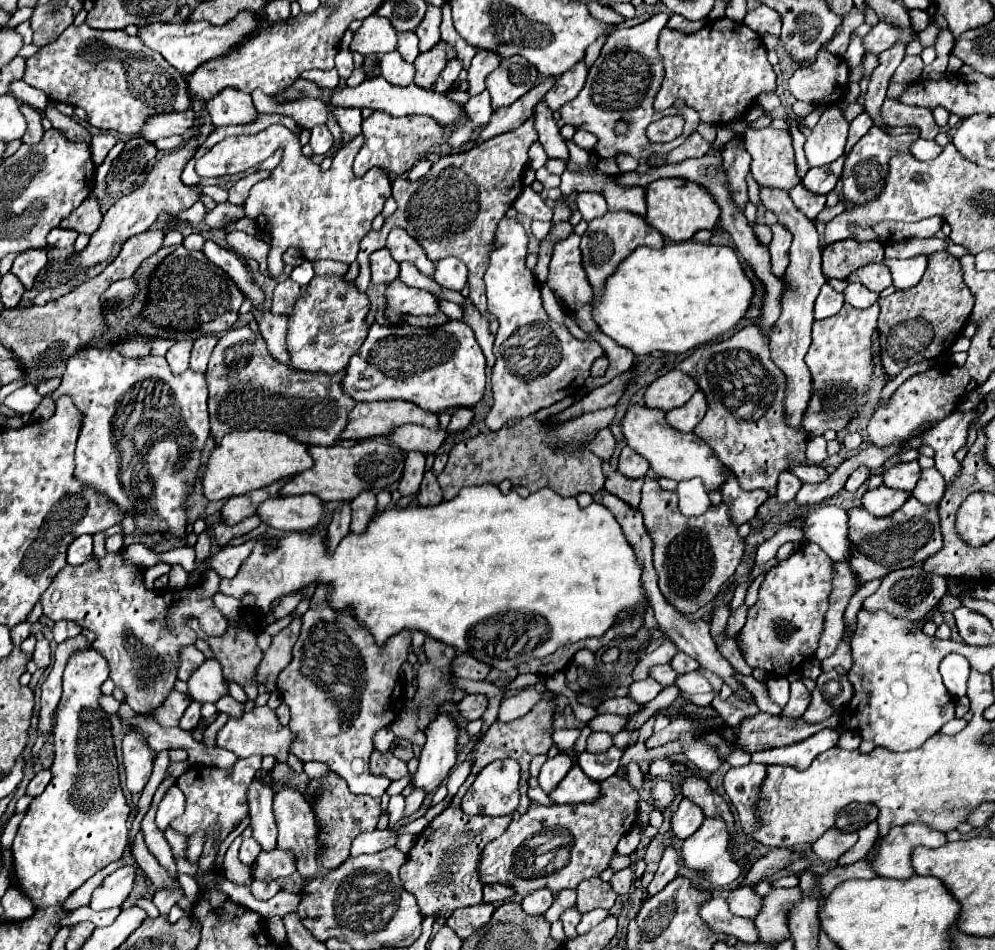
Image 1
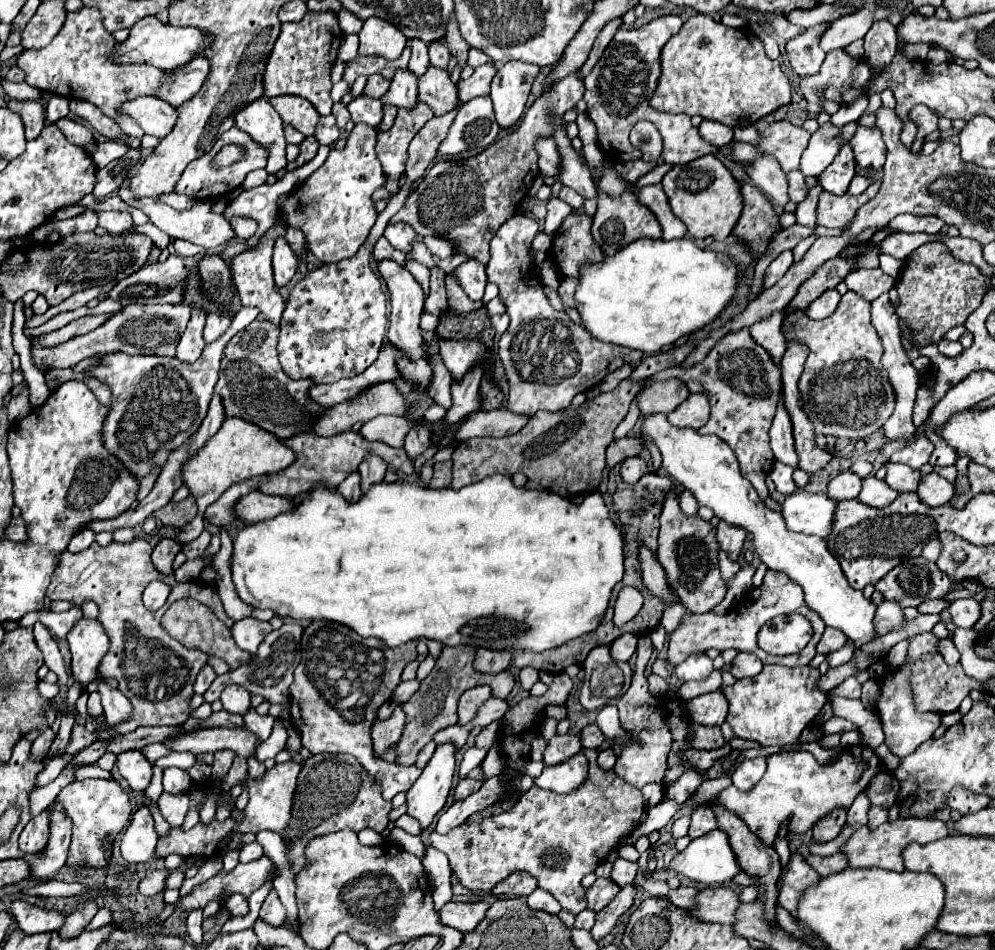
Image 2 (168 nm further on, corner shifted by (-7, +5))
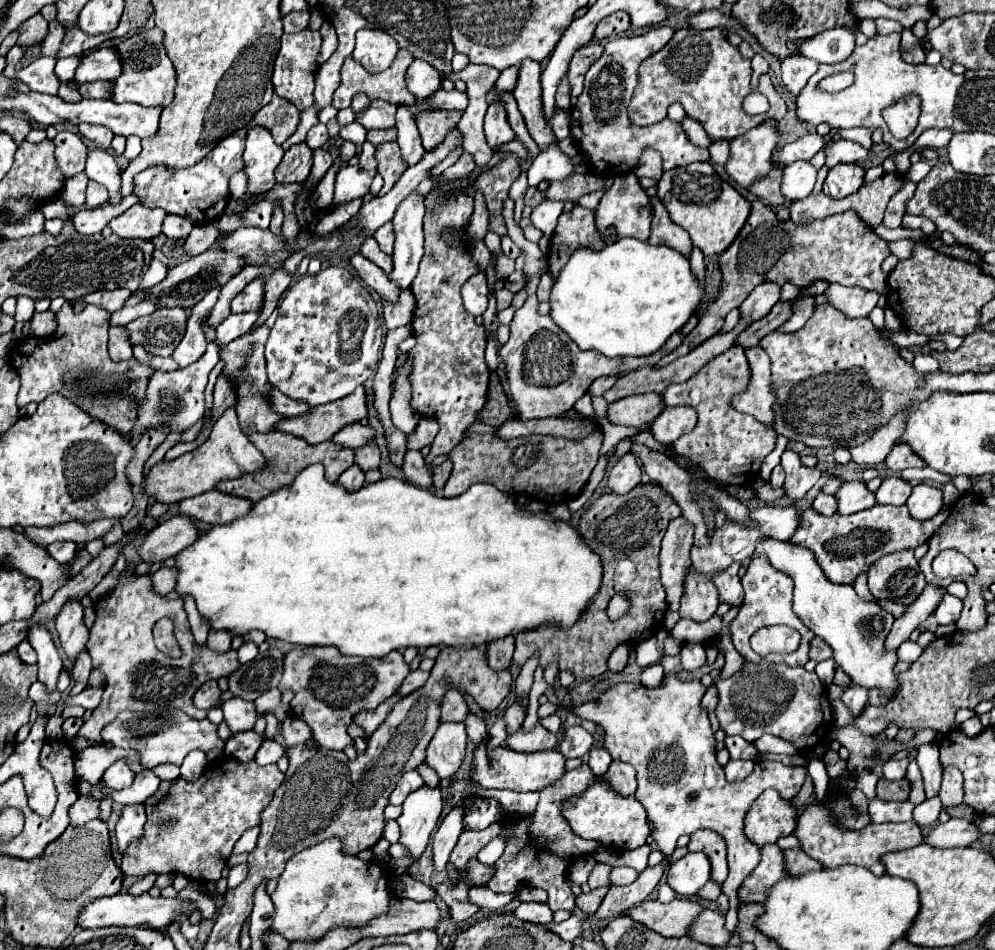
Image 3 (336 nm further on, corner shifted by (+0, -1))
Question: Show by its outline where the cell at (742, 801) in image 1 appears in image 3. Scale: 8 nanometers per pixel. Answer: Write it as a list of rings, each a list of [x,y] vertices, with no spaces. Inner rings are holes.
[[[746,759],[746,761],[728,761],[728,765],[724,767],[726,771],[726,779],[728,781],[744,781],[752,771],[754,771],[756,763]]]

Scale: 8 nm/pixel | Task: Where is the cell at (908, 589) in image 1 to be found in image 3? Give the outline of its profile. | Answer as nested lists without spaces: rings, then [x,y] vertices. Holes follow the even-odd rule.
[[[914,551],[882,557],[870,567],[868,587],[876,599],[888,599],[900,605],[912,605],[926,587],[924,573],[914,559]]]

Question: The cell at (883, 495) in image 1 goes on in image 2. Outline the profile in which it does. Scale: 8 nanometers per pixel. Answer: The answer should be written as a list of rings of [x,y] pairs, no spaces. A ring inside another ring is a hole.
[[[869,475],[869,477],[863,479],[863,489],[861,489],[861,493],[857,495],[857,501],[865,503],[865,505],[869,505],[869,507],[881,509],[881,507],[887,507],[897,495],[899,495],[899,493],[893,491],[893,489],[889,489],[885,481],[879,481],[879,479],[875,479],[873,475]]]

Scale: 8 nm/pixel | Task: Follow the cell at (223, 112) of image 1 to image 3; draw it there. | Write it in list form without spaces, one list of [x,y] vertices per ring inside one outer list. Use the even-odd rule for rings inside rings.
[[[256,125],[246,133],[246,151],[244,151],[244,171],[248,175],[246,197],[264,193],[274,187],[274,171],[282,161],[284,149],[274,143],[270,133]]]

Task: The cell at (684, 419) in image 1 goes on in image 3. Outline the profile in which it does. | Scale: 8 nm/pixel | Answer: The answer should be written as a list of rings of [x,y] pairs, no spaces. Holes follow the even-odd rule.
[[[666,407],[658,419],[652,423],[652,435],[658,443],[674,443],[684,433],[690,433],[696,427],[696,411],[692,407]]]

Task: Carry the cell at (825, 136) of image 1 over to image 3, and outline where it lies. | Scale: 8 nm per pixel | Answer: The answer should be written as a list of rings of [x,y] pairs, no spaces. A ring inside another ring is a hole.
[[[794,161],[786,165],[784,179],[782,179],[784,197],[788,197],[788,201],[808,197],[816,183],[816,173],[818,169],[810,161]]]

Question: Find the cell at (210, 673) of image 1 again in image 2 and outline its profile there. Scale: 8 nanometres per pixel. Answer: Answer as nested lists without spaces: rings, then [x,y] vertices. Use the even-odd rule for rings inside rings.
[[[227,685],[221,693],[221,703],[225,711],[231,711],[233,715],[245,715],[251,709],[249,691],[239,685]]]

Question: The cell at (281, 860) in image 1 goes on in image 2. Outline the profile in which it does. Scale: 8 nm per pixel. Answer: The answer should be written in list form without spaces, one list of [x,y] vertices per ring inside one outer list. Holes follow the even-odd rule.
[[[263,855],[253,863],[239,863],[229,873],[219,871],[209,881],[197,885],[189,895],[179,897],[179,901],[173,907],[183,913],[191,913],[195,909],[203,909],[209,901],[221,901],[223,897],[229,897],[233,893],[249,897],[255,889],[259,889],[265,881],[271,879],[271,865],[271,859]]]

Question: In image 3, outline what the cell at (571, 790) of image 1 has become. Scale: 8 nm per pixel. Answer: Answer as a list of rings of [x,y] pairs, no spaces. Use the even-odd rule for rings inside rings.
[[[482,745],[474,751],[476,773],[474,779],[486,789],[512,789],[512,791],[542,791],[548,785],[554,785],[566,773],[566,757],[560,751],[546,753],[518,753],[508,747],[486,749]]]

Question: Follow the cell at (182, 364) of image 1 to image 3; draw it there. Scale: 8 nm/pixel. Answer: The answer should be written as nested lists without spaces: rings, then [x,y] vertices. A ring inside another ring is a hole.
[[[216,287],[216,289],[208,291],[206,297],[192,307],[188,323],[186,323],[186,335],[172,353],[172,359],[178,363],[178,367],[192,365],[206,351],[206,335],[204,335],[204,329],[202,329],[202,321],[210,313],[210,309],[216,305],[220,289],[222,287]]]

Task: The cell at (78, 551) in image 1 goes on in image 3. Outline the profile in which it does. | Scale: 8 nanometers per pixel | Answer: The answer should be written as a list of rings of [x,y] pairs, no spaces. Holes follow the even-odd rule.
[[[54,543],[54,545],[48,545],[46,551],[60,563],[68,563],[74,559],[76,551],[78,551],[78,545],[76,543]]]

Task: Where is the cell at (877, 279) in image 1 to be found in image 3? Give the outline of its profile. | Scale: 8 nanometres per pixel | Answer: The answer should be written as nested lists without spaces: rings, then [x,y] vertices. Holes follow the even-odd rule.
[[[830,285],[824,295],[828,297],[828,303],[832,303],[848,317],[868,317],[868,313],[876,307],[880,299],[876,291],[868,291],[862,287],[842,287],[842,285]]]

